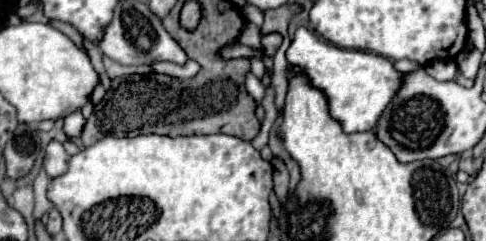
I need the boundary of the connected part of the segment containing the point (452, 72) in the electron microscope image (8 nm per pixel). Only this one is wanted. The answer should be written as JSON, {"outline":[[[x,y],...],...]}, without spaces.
{"outline":[[[453,59],[449,61],[433,61],[425,67],[425,71],[435,77],[437,81],[453,81],[457,75],[457,63]]]}

